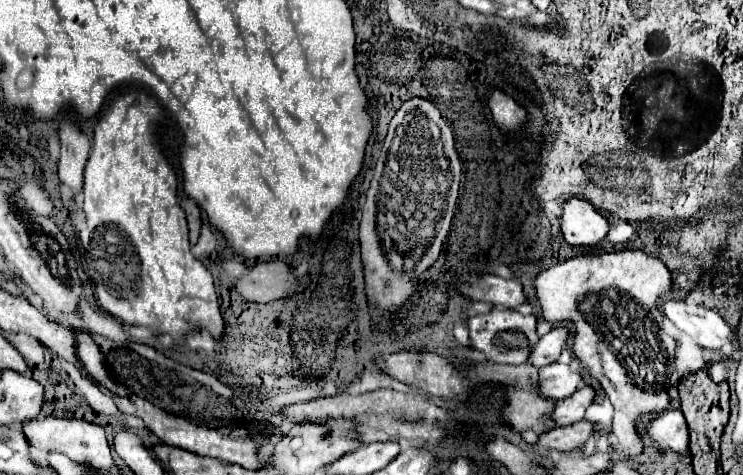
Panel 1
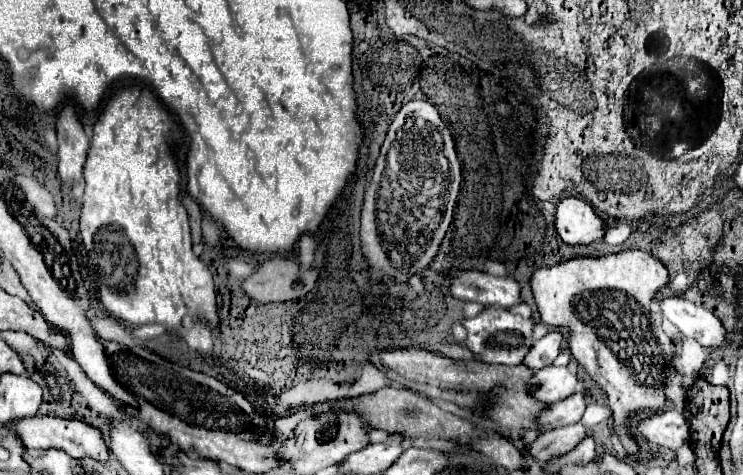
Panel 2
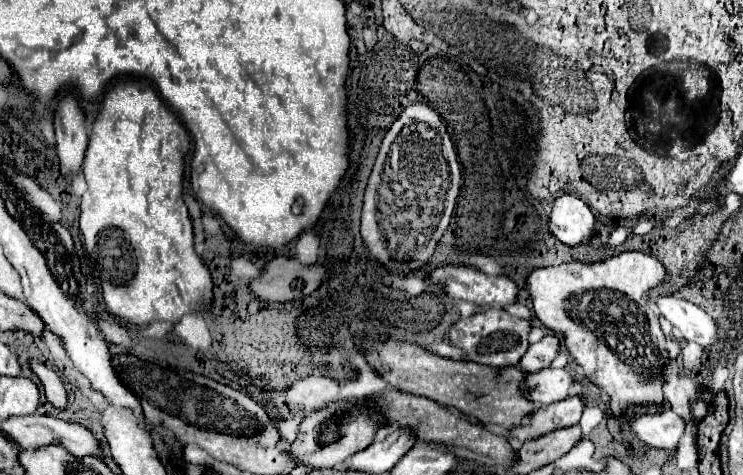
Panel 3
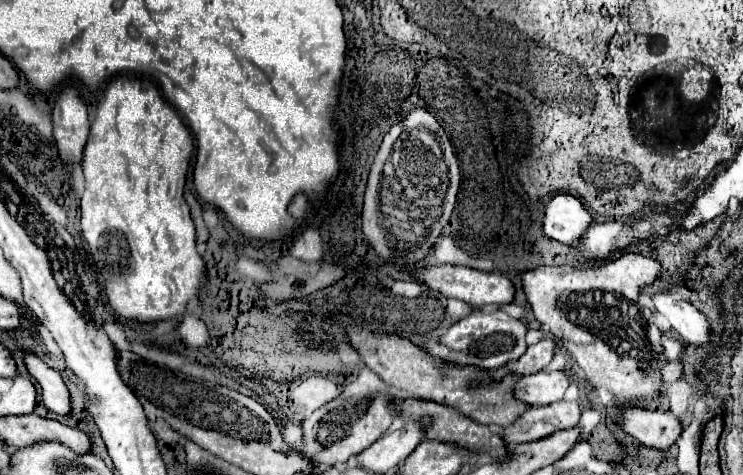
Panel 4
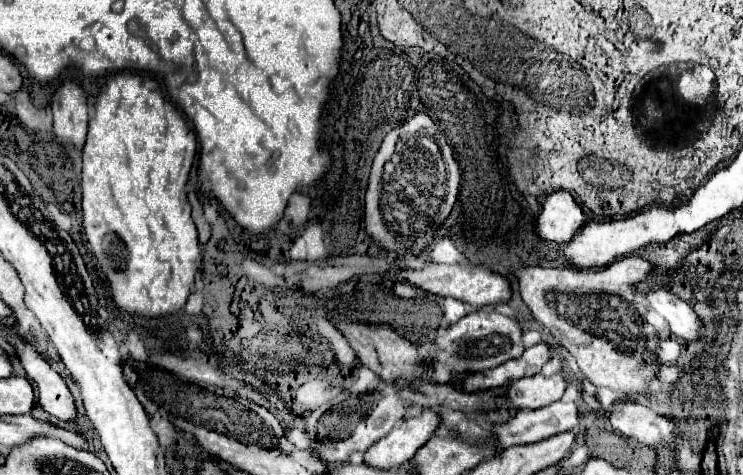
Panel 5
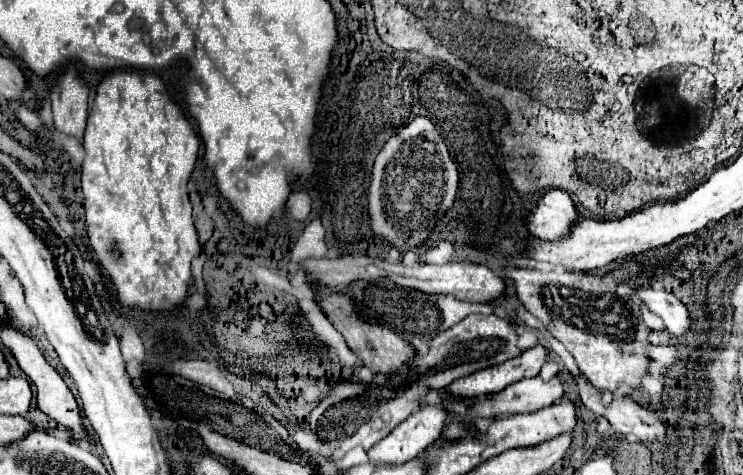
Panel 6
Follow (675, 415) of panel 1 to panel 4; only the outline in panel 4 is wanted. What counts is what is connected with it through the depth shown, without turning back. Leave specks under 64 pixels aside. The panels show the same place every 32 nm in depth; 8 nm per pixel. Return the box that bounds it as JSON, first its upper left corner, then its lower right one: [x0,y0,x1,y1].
[612,404,682,448]

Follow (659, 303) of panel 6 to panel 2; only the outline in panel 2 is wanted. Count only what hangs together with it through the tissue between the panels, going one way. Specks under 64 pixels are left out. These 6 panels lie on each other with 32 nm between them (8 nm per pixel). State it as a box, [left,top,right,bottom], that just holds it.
[660,296,726,346]

